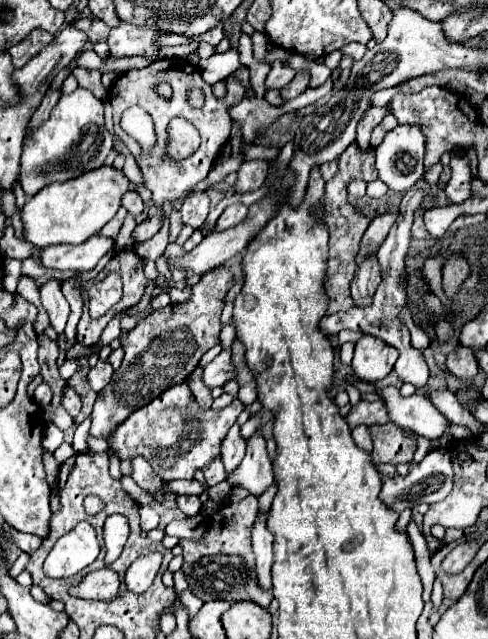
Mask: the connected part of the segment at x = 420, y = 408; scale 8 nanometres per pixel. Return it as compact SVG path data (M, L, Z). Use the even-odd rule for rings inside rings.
M376 387L376 393L382 397L390 423L396 427L410 429L426 439L438 439L444 435L448 421L442 419L442 413L438 413L438 409L434 409L430 399L422 393L400 397L396 387Z

